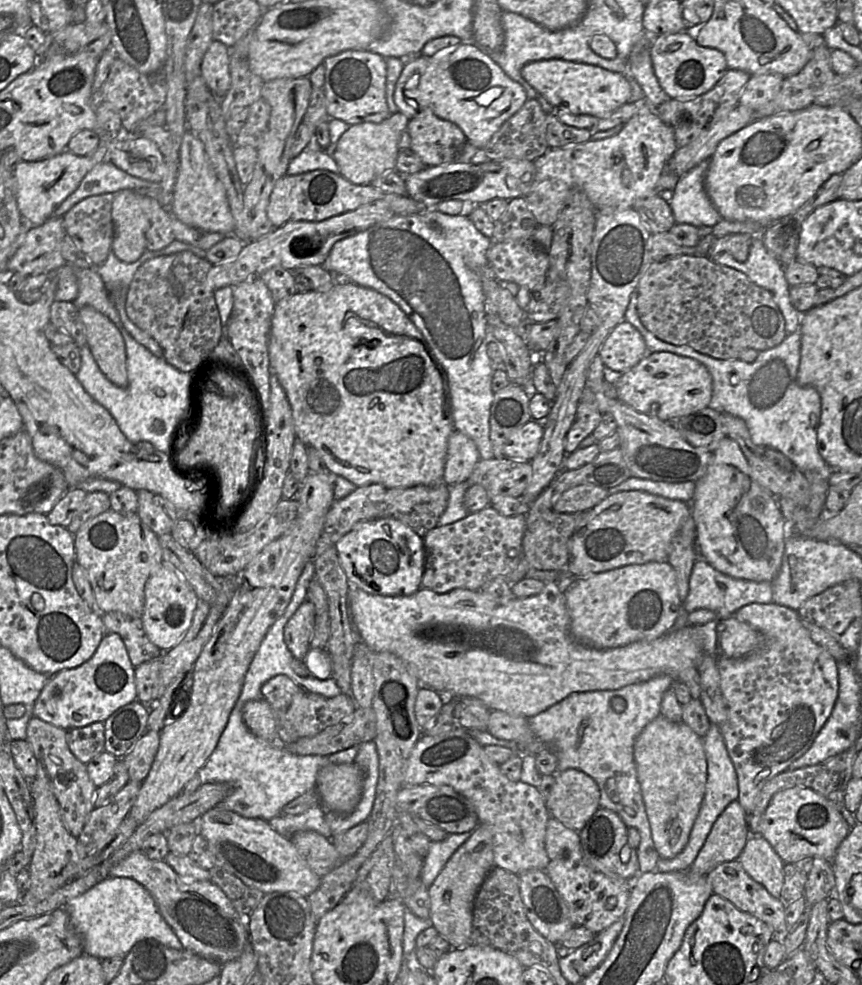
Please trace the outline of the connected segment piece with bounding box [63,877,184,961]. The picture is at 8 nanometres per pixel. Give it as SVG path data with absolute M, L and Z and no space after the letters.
M107 877L70 900L63 908L82 940L83 951L101 961L106 958L124 959L139 941L154 939L173 949L184 949L171 927L163 919L153 898L135 880L127 877Z

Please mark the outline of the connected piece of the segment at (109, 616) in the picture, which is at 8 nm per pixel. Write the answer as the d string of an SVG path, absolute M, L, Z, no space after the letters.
M120 612L104 613L102 618L105 633L117 633L121 637L133 667L161 658L163 652L149 640L141 619Z

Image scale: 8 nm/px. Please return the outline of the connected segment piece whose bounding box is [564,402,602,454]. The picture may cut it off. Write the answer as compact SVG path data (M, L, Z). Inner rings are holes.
M582 402L578 403L575 419L566 435L564 446L566 454L573 453L580 442L592 434L601 417L602 414L594 408Z

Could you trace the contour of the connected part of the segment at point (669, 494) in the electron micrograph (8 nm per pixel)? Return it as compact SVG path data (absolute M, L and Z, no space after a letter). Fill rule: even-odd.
M630 477L621 484L607 489L608 496L623 491L644 491L667 499L690 503L695 491L695 481L663 482Z

